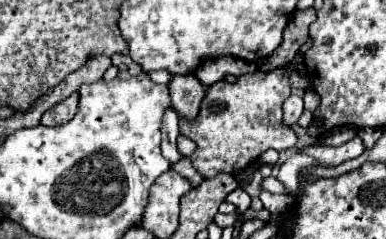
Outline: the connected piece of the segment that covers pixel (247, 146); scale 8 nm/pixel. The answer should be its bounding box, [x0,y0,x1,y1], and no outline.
[180,69,296,177]

